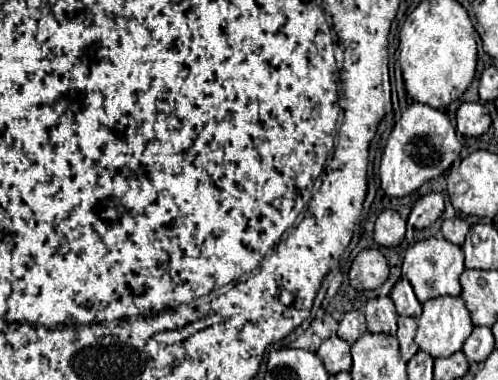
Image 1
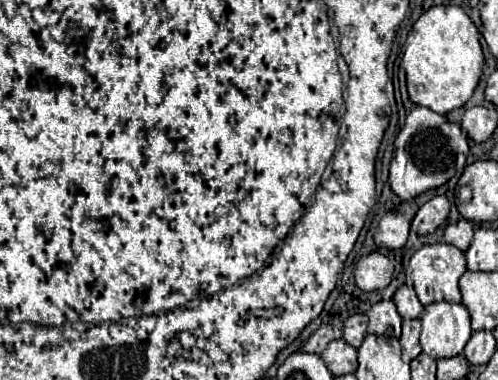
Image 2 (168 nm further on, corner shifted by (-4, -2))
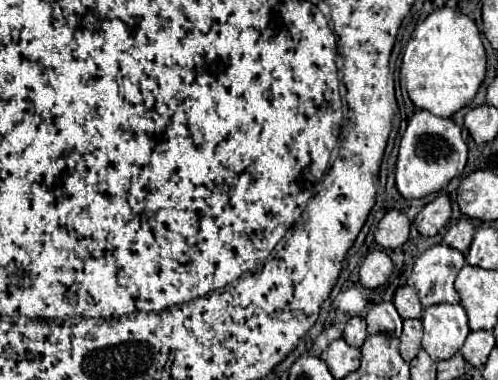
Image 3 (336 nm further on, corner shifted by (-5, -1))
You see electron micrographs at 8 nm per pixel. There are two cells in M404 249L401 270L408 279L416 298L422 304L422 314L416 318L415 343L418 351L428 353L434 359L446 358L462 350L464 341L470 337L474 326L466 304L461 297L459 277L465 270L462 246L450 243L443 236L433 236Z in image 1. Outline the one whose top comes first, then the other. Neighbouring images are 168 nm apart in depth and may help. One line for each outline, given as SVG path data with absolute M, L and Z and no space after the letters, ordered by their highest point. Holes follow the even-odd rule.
M433 236L404 249L401 270L403 278L408 279L416 298L422 302L442 296L461 296L459 277L465 270L465 255L462 246L450 243L443 236Z
M442 296L422 302L422 314L416 318L415 343L418 351L428 353L434 359L446 358L462 350L464 341L474 330L470 313L461 296Z

